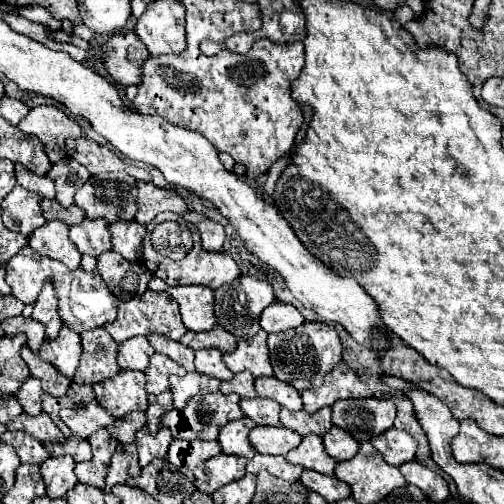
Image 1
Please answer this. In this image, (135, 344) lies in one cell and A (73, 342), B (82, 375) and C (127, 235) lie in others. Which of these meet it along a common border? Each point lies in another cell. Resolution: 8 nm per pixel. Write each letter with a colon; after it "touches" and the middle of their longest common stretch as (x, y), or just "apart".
A: apart
B: touches (116, 357)
C: apart

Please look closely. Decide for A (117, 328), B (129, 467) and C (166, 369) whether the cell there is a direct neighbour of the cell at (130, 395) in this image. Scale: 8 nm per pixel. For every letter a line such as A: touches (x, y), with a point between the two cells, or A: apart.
A: apart
B: apart
C: touches (145, 383)

